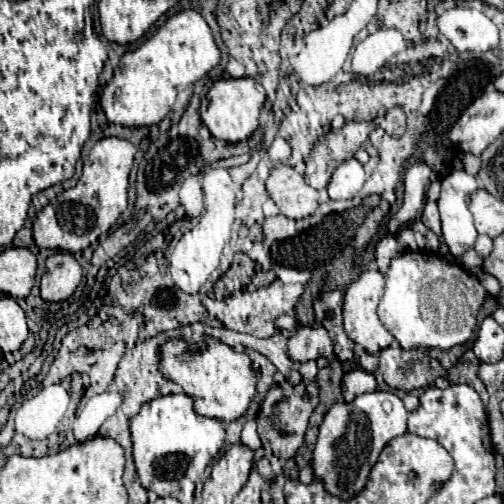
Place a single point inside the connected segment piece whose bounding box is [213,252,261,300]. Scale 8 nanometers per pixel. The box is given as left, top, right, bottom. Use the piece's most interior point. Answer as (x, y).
(240, 273)

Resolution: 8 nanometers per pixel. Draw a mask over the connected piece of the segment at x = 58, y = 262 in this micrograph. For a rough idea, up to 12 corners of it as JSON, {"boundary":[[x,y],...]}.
{"boundary":[[70,252],[46,260],[40,296],[60,302],[74,294],[82,266]]}

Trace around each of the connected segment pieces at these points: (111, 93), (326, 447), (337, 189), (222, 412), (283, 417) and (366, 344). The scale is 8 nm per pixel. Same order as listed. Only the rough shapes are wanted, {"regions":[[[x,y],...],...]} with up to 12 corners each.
{"regions":[[[196,10],[128,50],[100,94],[118,126],[158,124],[220,50]],[[394,392],[334,404],[312,472],[340,500],[366,488],[382,448],[406,434]],[[354,158],[332,172],[328,196],[350,200],[366,180],[364,166]],[[204,336],[168,338],[162,376],[200,416],[248,410],[256,374],[246,354]],[[312,382],[272,386],[258,434],[274,470],[294,458],[318,406]],[[366,270],[344,294],[344,330],[372,354],[394,336],[376,314],[386,278]]]}

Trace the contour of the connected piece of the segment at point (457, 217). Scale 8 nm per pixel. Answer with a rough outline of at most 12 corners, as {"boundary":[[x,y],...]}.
{"boundary":[[466,170],[442,180],[442,236],[454,258],[474,246],[468,202],[480,184]]}

